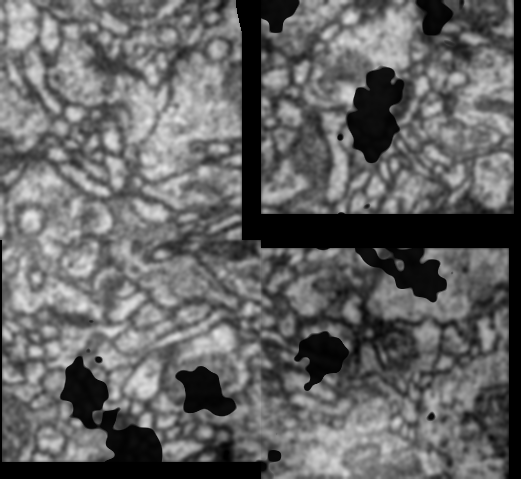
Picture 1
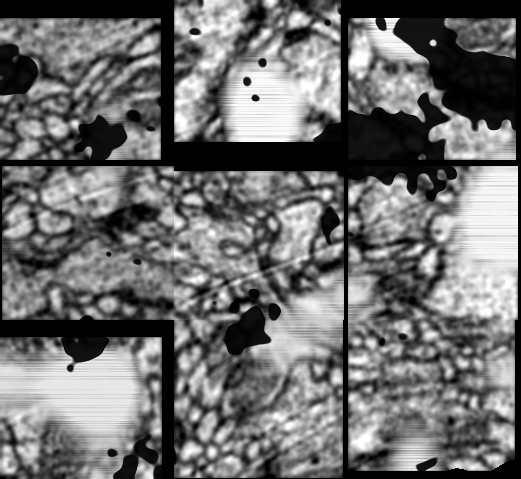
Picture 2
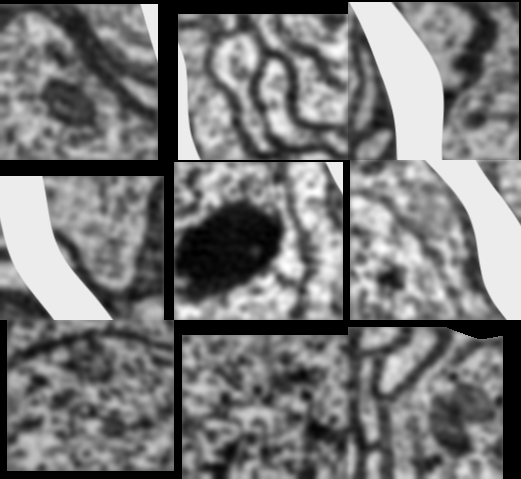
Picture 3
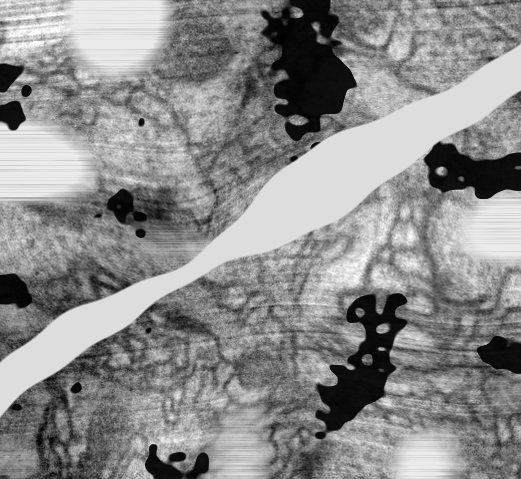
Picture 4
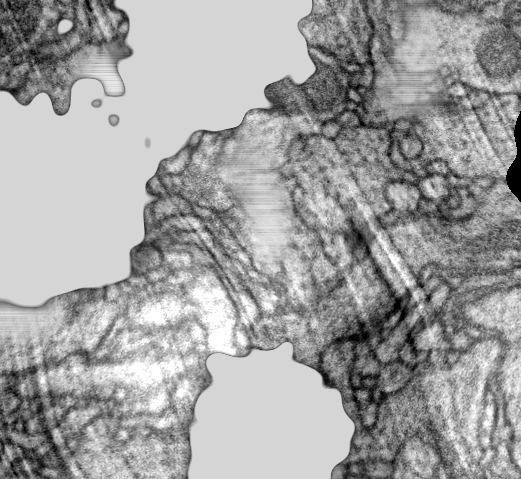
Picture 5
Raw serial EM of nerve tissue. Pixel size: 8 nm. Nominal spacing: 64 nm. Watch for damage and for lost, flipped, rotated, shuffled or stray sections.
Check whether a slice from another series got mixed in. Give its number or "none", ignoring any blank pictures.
3

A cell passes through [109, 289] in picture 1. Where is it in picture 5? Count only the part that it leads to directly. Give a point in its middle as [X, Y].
[300, 280]

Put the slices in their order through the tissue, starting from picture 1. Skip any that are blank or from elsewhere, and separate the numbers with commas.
1, 2, 4, 5

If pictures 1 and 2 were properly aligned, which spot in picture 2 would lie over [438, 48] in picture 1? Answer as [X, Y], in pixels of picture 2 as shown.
[267, 31]

